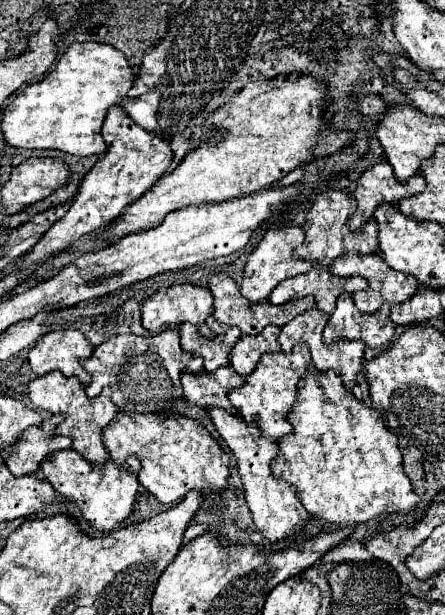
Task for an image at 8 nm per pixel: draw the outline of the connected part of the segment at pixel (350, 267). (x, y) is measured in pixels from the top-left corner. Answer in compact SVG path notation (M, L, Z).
M348 253L348 255L342 257L342 261L336 261L336 265L332 265L330 271L332 271L332 275L338 275L338 277L364 277L368 281L368 289L356 293L352 297L360 313L376 313L386 303L392 303L392 305L404 303L410 297L414 297L418 287L420 287L416 277L404 277L402 273L396 273L394 269L388 269L388 265L384 265L384 259L380 255L360 257L356 253Z

